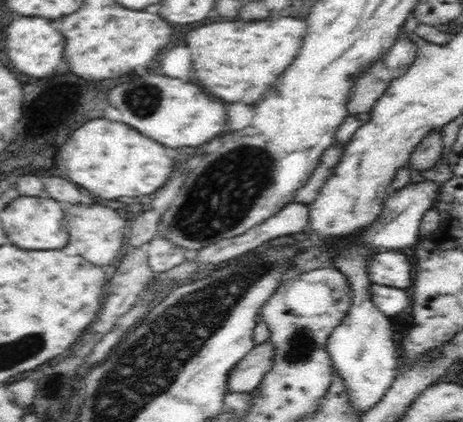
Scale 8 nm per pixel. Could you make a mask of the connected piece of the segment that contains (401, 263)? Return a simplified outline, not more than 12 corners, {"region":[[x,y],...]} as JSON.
{"region":[[378,251],[368,259],[373,284],[410,290],[404,254]]}

